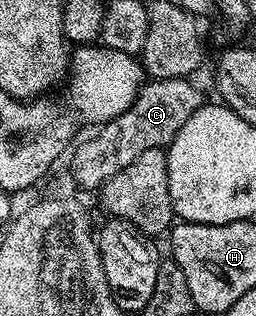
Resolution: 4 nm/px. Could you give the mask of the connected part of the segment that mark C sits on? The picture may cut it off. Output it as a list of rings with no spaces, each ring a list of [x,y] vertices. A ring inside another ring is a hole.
[[[190,78],[151,79],[142,84],[133,105],[116,119],[104,124],[78,126],[73,130],[70,155],[76,181],[87,189],[98,190],[121,169],[136,163],[141,153],[171,144],[181,125],[185,125],[185,121],[189,121],[205,102],[205,96],[191,82]]]

